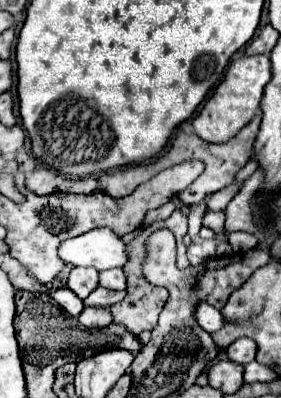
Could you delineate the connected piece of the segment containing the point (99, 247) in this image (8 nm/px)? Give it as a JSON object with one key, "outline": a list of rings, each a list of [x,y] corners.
{"outline":[[[95,228],[87,234],[65,240],[59,246],[59,258],[73,266],[93,266],[97,270],[121,268],[127,262],[125,244],[107,228]]]}

